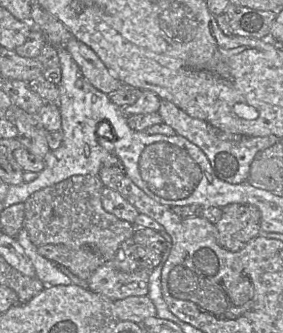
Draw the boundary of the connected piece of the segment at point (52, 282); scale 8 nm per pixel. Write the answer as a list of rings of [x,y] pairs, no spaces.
[[[24,227],[16,237],[26,255],[30,258],[36,272],[36,277],[41,280],[45,286],[70,285],[70,278],[65,275],[54,262],[44,258],[37,252],[37,246],[34,245]]]

